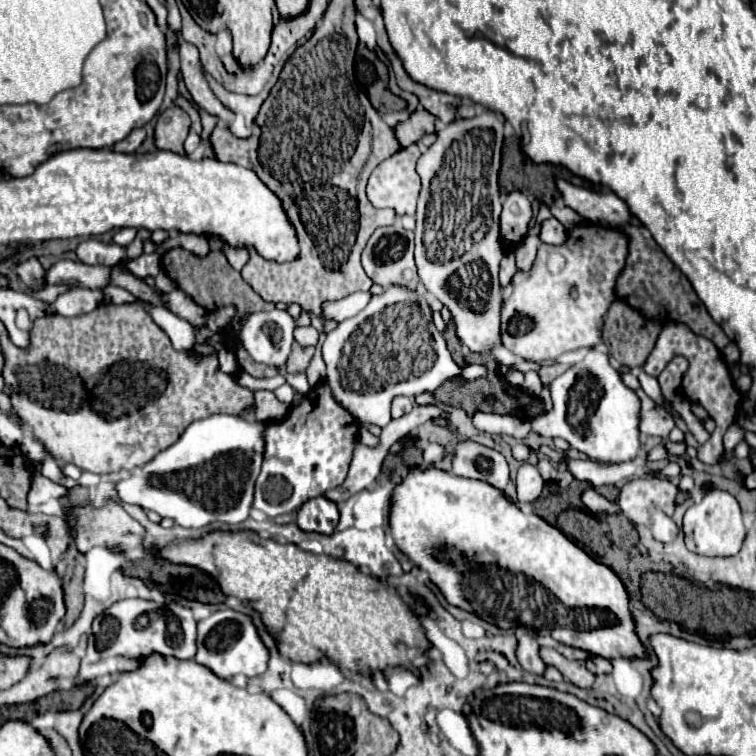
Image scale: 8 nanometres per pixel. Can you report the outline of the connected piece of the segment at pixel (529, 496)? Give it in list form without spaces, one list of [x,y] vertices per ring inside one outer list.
[[[523,464],[517,472],[517,494],[519,494],[519,500],[521,502],[533,502],[541,496],[543,492],[543,478],[537,470],[537,466],[533,464]]]

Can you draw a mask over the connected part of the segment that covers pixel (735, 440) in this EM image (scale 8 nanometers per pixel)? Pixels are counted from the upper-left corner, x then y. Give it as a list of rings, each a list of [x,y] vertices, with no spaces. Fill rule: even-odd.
[[[737,424],[731,425],[723,437],[723,444],[726,453],[731,450],[741,441],[743,441],[744,430]]]

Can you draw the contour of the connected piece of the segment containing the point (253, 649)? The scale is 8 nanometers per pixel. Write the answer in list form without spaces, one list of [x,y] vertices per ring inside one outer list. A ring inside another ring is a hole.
[[[217,610],[209,618],[201,620],[197,624],[197,654],[195,660],[209,670],[213,670],[219,678],[233,678],[237,674],[245,674],[249,678],[259,676],[267,670],[269,652],[263,646],[261,638],[257,636],[257,630],[249,616],[235,612],[235,610]]]

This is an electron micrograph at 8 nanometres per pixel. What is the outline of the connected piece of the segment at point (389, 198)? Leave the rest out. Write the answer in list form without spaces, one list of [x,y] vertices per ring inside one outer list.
[[[411,144],[407,148],[401,148],[399,152],[395,152],[391,158],[383,160],[371,174],[369,184],[367,184],[367,198],[375,208],[393,208],[397,212],[397,216],[415,214],[415,206],[417,206],[417,196],[419,196],[419,176],[415,172],[415,164],[417,158],[421,156],[417,144]]]

